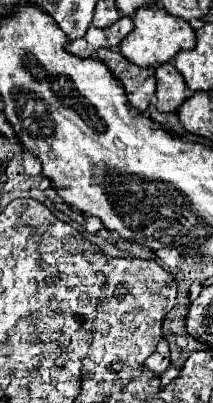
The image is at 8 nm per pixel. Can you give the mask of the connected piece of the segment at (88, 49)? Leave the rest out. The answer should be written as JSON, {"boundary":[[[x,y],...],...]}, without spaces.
{"boundary":[[[123,16],[117,22],[113,22],[107,28],[95,28],[89,26],[87,34],[79,40],[69,42],[67,50],[71,54],[77,54],[81,58],[91,58],[99,48],[115,48],[121,44],[121,40],[133,30],[133,18]]]}

